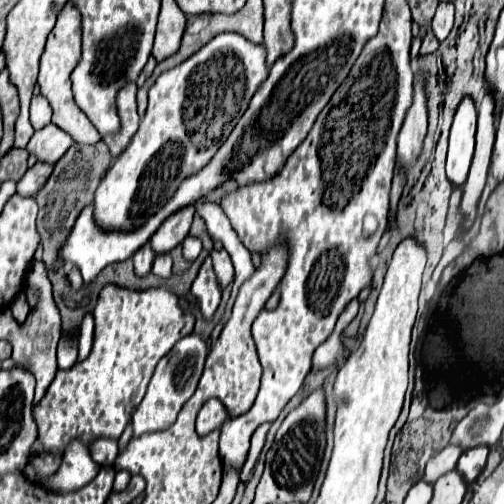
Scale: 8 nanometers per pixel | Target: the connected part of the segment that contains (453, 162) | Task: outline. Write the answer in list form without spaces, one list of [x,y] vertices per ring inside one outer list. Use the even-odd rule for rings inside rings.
[[[464,95],[450,129],[450,145],[446,159],[446,175],[454,185],[464,185],[474,153],[476,133],[476,105],[470,95]]]

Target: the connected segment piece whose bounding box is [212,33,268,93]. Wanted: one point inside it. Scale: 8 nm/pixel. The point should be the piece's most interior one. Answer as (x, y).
(253, 57)

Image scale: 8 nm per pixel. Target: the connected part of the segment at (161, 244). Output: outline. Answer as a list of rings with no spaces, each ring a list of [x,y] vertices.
[[[188,205],[188,209],[180,209],[180,213],[172,213],[172,217],[168,217],[168,221],[164,221],[164,225],[160,225],[160,229],[152,235],[152,249],[156,253],[168,253],[176,245],[180,245],[190,231],[192,217],[194,205]]]

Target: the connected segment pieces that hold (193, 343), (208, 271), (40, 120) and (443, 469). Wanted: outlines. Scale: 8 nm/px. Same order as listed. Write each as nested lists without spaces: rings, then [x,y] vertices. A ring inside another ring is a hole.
[[[186,335],[182,337],[156,365],[156,371],[152,375],[152,381],[148,385],[146,397],[142,399],[142,403],[138,405],[136,413],[132,415],[132,429],[134,435],[144,435],[150,431],[164,431],[168,429],[174,421],[178,411],[182,409],[182,405],[194,395],[198,379],[202,375],[202,367],[204,367],[204,359],[206,359],[206,343],[198,337],[198,335]]]
[[[206,257],[194,283],[192,283],[192,289],[190,293],[198,299],[200,303],[200,309],[202,309],[202,315],[206,321],[210,321],[220,305],[220,295],[222,295],[222,289],[216,281],[216,275],[214,275],[214,269],[212,269],[212,259]]]
[[[42,95],[34,96],[30,104],[30,121],[34,130],[43,128],[51,123],[52,108]]]
[[[446,445],[438,455],[434,455],[428,461],[422,479],[428,481],[428,483],[434,483],[438,477],[442,477],[444,473],[448,473],[448,471],[452,471],[456,467],[460,455],[462,455],[462,449],[458,445]]]

